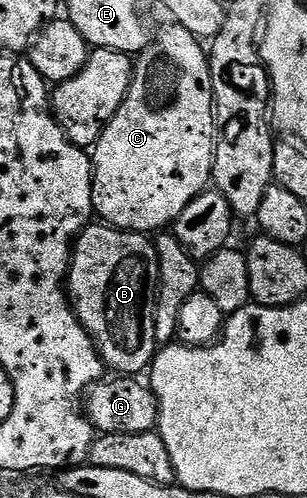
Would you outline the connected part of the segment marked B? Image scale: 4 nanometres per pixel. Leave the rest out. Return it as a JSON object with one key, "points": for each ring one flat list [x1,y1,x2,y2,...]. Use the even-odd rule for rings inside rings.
{"points":[[91,223,77,236,73,259,69,262,67,292,81,326,92,333,106,366,118,374,144,374,159,352,155,339,155,311,160,278,157,246,146,234,129,233,126,229,115,229,104,223]]}

